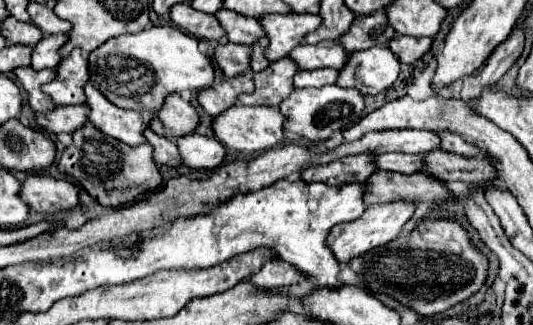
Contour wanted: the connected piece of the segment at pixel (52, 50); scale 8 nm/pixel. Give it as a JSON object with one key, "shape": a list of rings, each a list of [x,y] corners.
{"shape":[[[52,34],[52,36],[44,36],[34,52],[32,52],[32,68],[34,70],[44,70],[44,68],[56,68],[60,62],[60,54],[58,50],[68,42],[66,34]]]}

